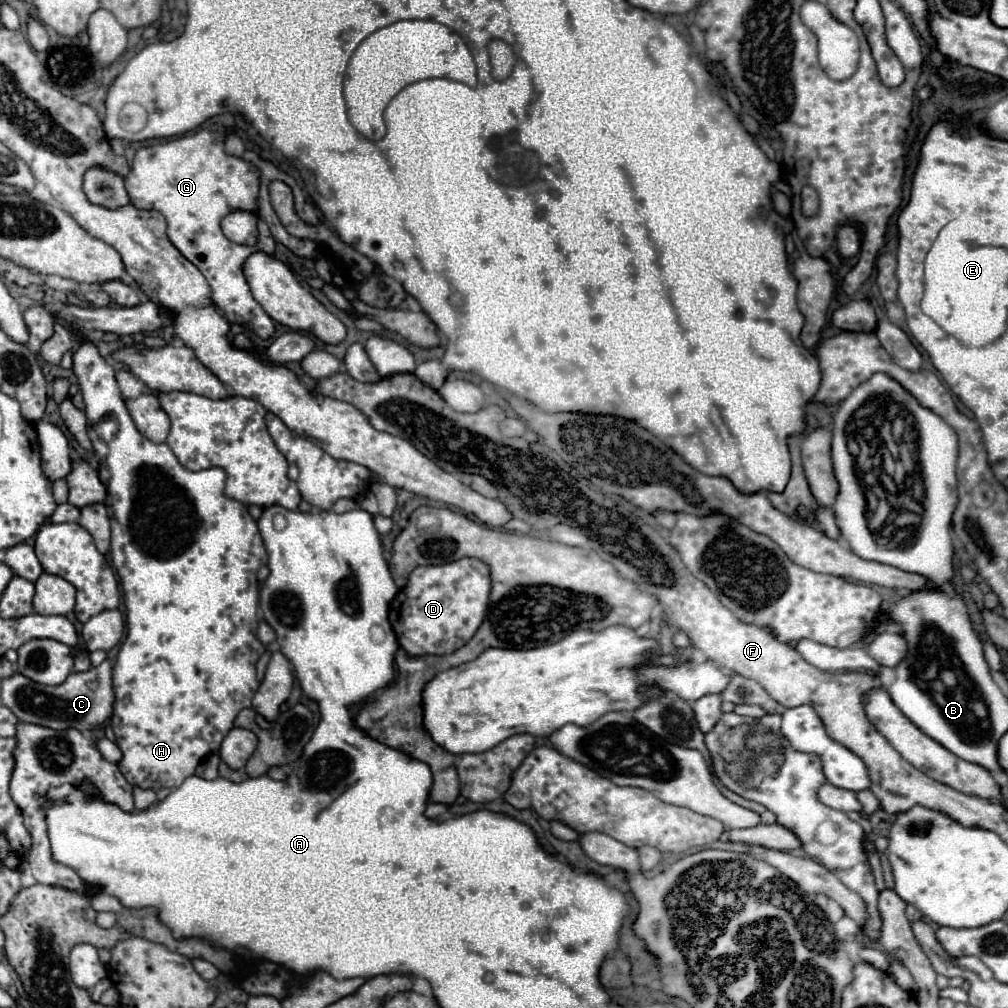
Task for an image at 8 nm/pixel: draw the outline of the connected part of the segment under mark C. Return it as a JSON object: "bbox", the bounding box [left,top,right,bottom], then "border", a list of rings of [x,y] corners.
{"bbox":[1,659,113,731],"border":[[[105,659],[101,665],[91,667],[83,673],[71,673],[59,687],[43,687],[41,683],[31,683],[25,675],[11,675],[1,681],[1,703],[13,711],[19,721],[37,723],[51,729],[77,729],[91,731],[103,725],[113,715],[113,683],[111,683],[111,661]]]}

